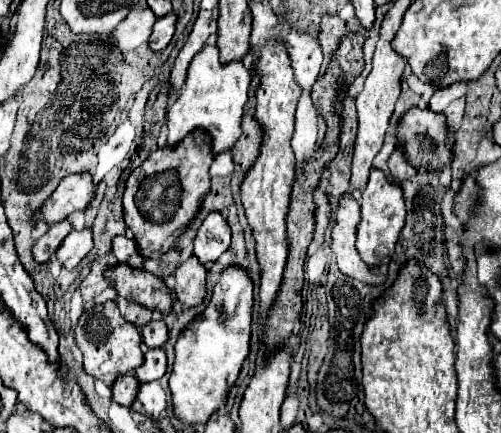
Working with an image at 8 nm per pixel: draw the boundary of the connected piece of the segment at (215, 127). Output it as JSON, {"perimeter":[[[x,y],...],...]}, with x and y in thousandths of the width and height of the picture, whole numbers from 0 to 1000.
{"perimeter":[[[407,106],[379,143],[375,176],[367,199],[355,212],[355,226],[339,240],[335,254],[335,333],[347,337],[359,328],[375,305],[403,296],[423,314],[427,351],[439,356],[447,346],[459,346],[479,309],[479,277],[487,263],[487,240],[495,231],[495,203],[499,203],[503,171],[499,162],[479,143],[439,143],[439,115],[435,106]]]}

